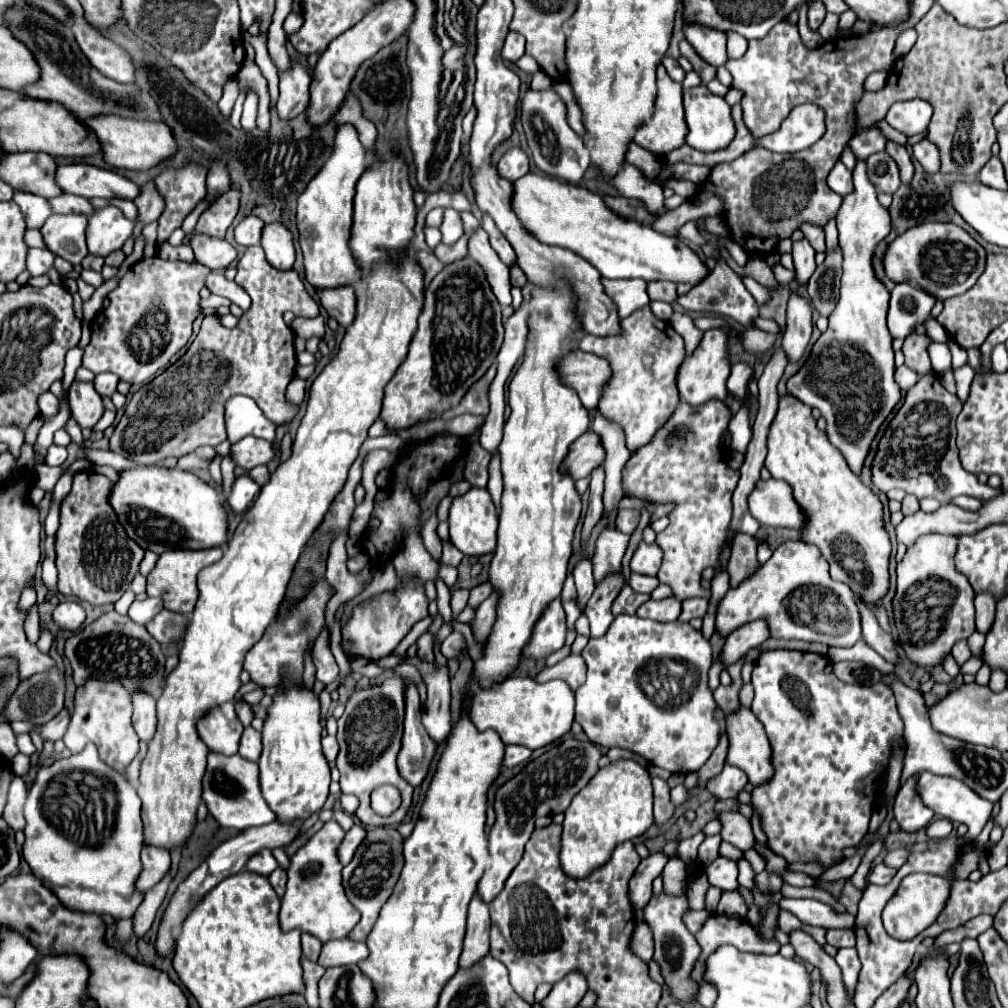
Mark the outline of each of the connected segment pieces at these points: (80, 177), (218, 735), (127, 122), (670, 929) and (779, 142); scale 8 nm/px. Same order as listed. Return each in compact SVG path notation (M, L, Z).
M73 163L57 167L57 185L65 193L81 195L81 197L103 197L103 199L127 199L133 201L141 187L133 181L93 165Z
M235 703L217 705L217 709L205 713L205 717L197 721L197 733L211 751L225 755L237 753L243 725L235 713Z
M101 115L101 117L87 119L85 125L97 133L101 149L103 149L103 157L113 167L123 167L131 171L147 171L175 157L179 151L173 131L165 123L133 121L133 119L125 119L117 115Z
M663 893L657 897L651 897L649 905L645 907L645 921L653 929L653 937L655 937L653 959L661 965L663 977L665 977L671 993L681 1001L693 1001L695 999L697 985L689 979L689 971L693 969L693 963L701 953L695 937L685 929L685 925L681 921L687 907L689 907L687 897L671 897L671 895L663 895Z
M815 103L797 105L791 115L783 121L781 129L759 141L775 153L797 153L809 149L825 133L825 113Z

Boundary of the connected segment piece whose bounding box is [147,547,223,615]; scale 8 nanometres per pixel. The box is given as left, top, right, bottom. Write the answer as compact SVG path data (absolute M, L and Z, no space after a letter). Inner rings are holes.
M221 547L213 549L203 549L203 551L185 551L185 549L175 549L175 551L165 551L159 555L157 565L153 571L147 575L147 595L149 597L159 597L165 603L165 609L181 613L181 615L191 615L193 607L197 603L197 573L207 567L217 563L223 557Z

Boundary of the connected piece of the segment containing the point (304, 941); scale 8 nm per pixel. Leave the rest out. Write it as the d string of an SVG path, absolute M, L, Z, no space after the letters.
M303 933L301 935L301 945L303 945L303 955L311 961L317 961L319 957L319 951L321 951L321 941L317 941L315 937L309 937L309 933Z

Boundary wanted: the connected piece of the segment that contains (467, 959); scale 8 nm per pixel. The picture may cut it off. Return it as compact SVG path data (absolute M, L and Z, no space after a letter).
M475 893L473 901L469 903L467 935L463 941L459 965L471 967L487 953L489 953L489 905L479 899L479 893Z

